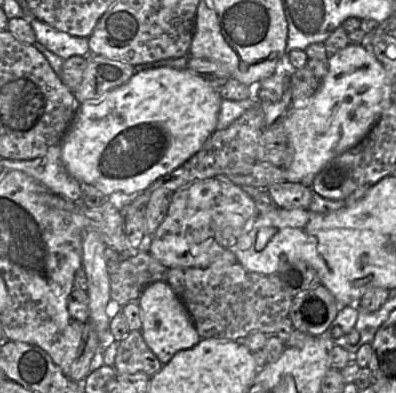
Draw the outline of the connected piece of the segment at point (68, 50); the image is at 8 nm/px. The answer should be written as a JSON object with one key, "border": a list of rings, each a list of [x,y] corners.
{"border":[[[26,16],[35,32],[37,42],[41,43],[49,51],[66,60],[71,56],[88,56],[90,54],[87,37],[72,36],[66,32],[57,30],[53,26],[32,17]]]}

